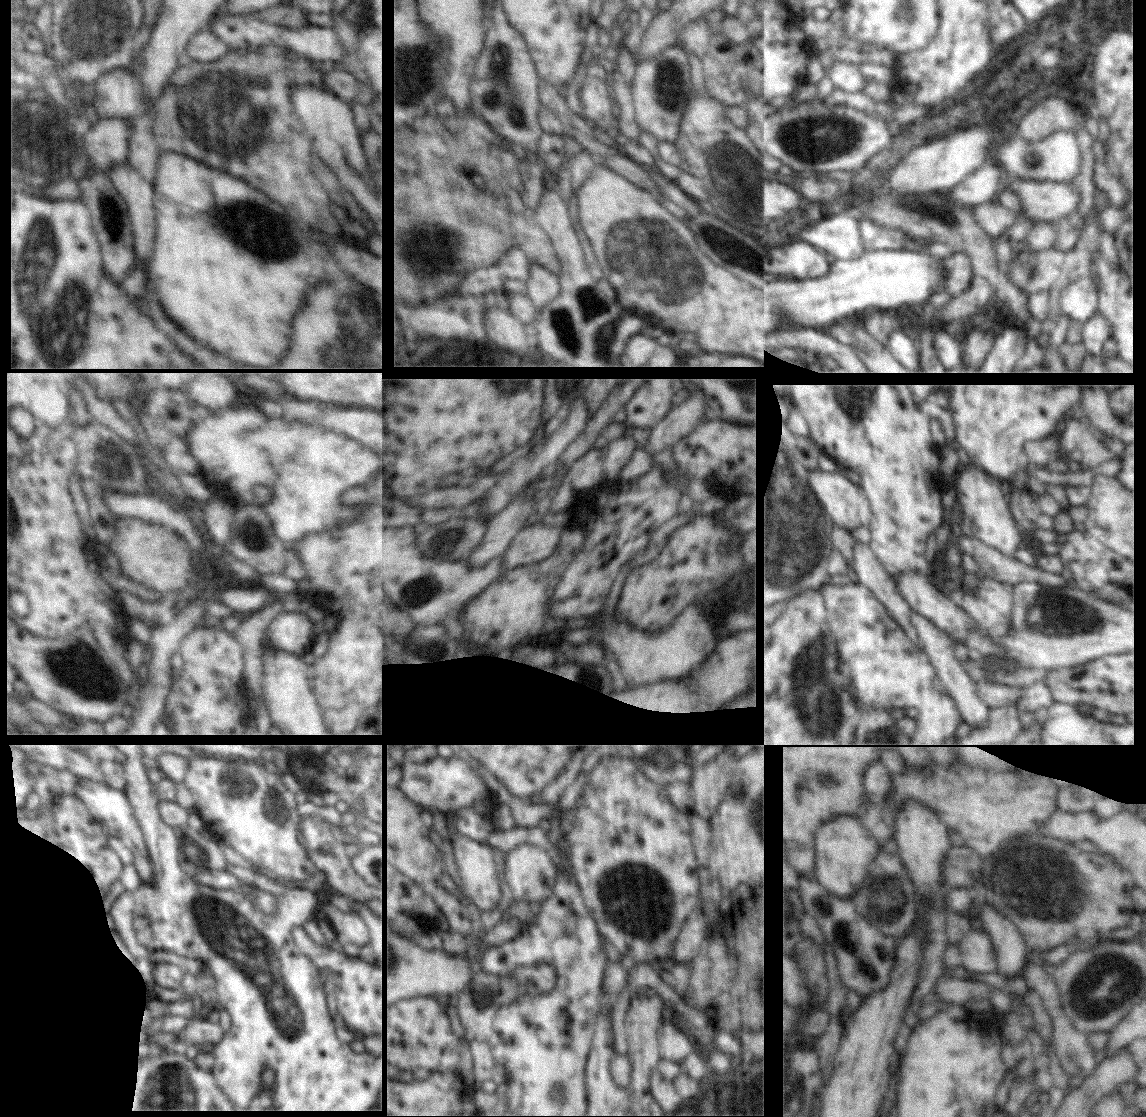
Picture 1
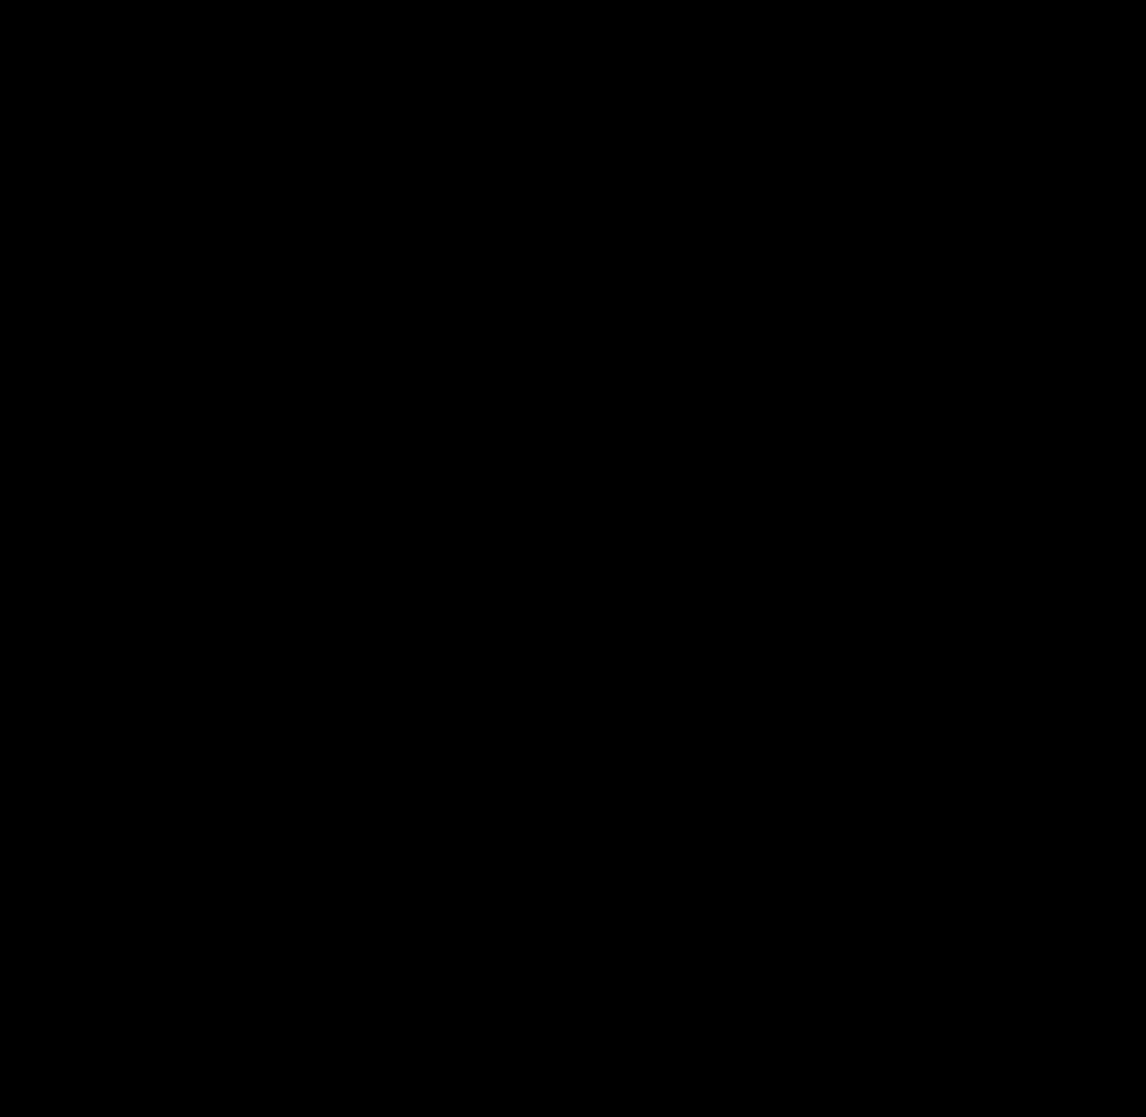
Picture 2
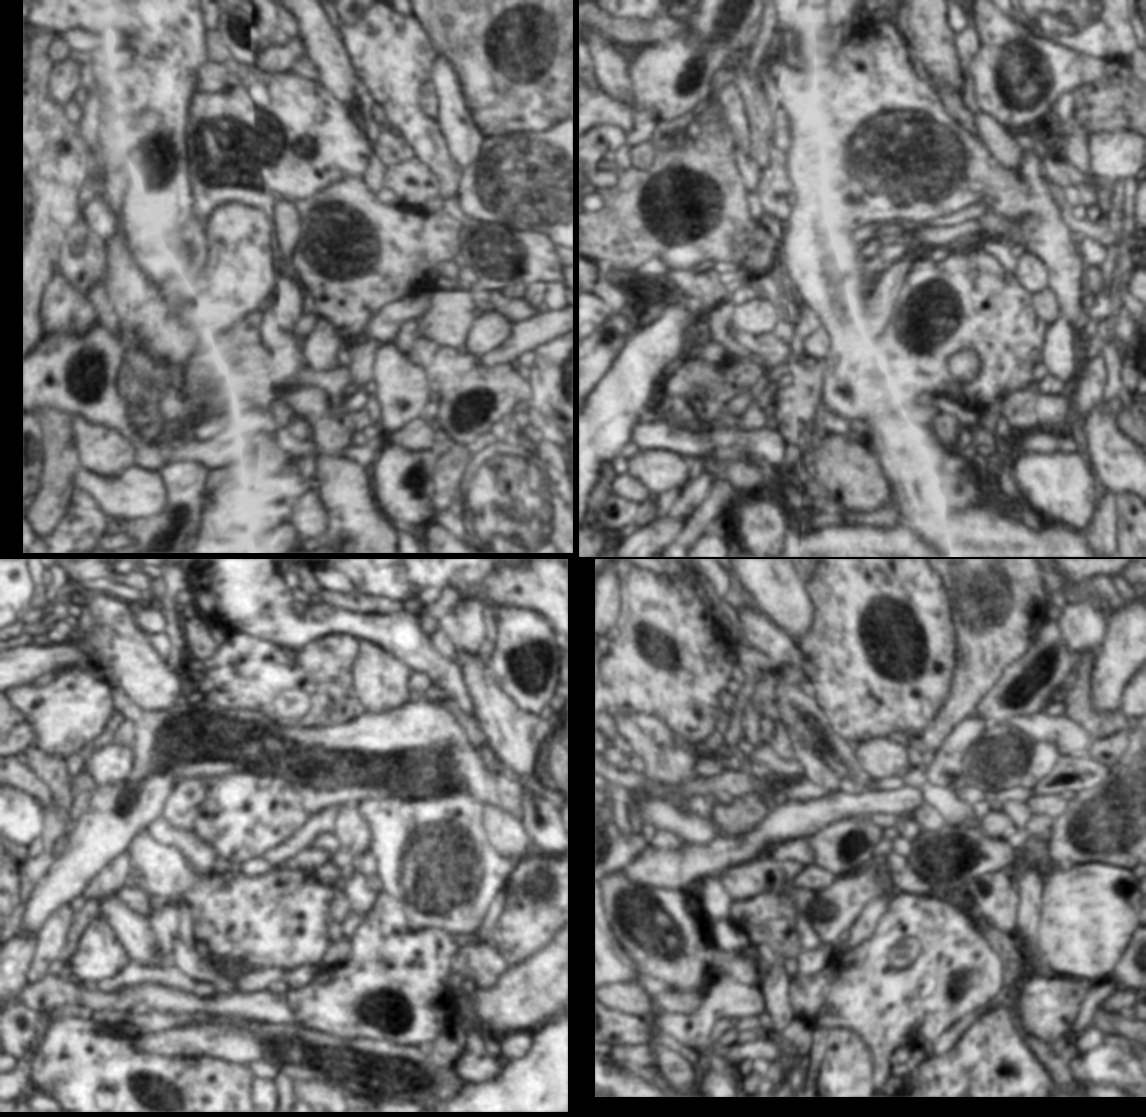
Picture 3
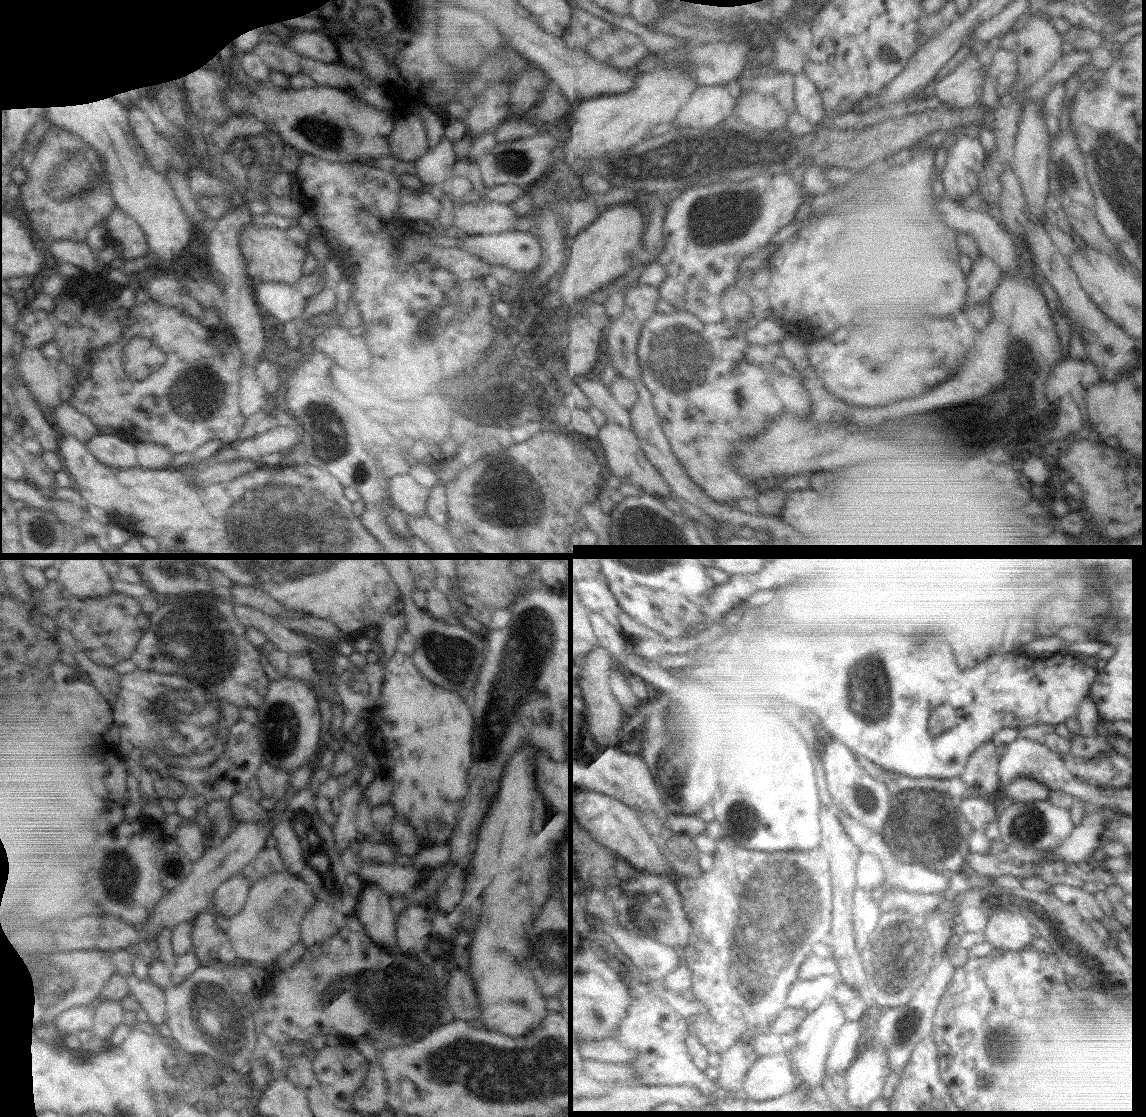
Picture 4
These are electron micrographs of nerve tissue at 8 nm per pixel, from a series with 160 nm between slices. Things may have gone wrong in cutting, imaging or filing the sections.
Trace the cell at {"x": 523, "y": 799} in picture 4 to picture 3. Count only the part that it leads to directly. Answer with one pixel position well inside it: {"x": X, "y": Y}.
{"x": 238, "y": 275}

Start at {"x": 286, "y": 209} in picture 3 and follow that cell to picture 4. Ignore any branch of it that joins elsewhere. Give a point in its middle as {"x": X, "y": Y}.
{"x": 461, "y": 996}

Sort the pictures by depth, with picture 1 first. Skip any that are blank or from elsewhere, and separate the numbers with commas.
1, 4, 3

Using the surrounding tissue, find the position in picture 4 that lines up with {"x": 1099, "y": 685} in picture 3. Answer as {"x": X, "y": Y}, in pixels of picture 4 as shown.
{"x": 822, "y": 1056}

